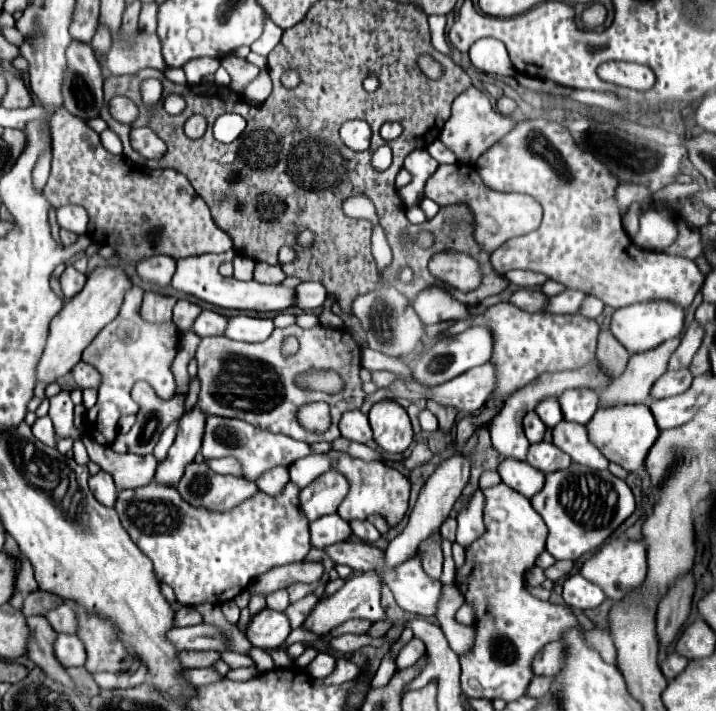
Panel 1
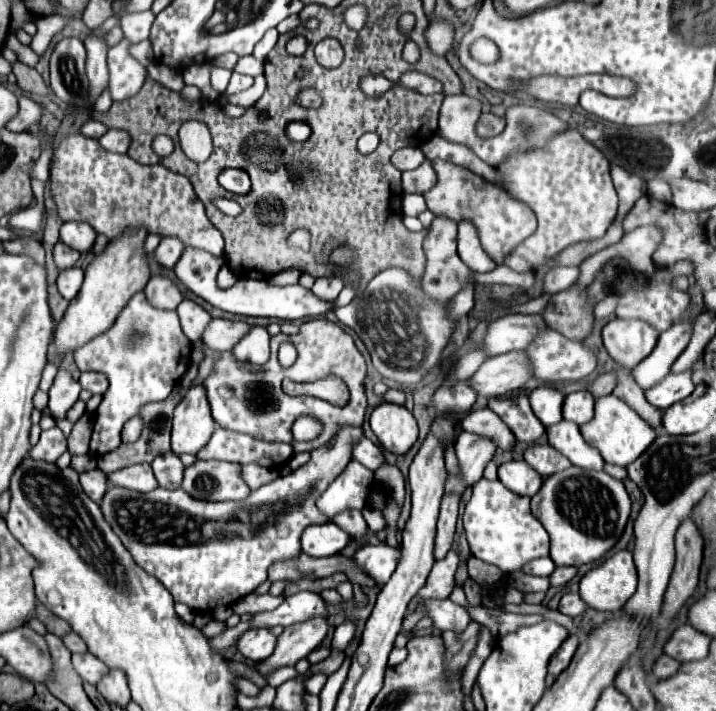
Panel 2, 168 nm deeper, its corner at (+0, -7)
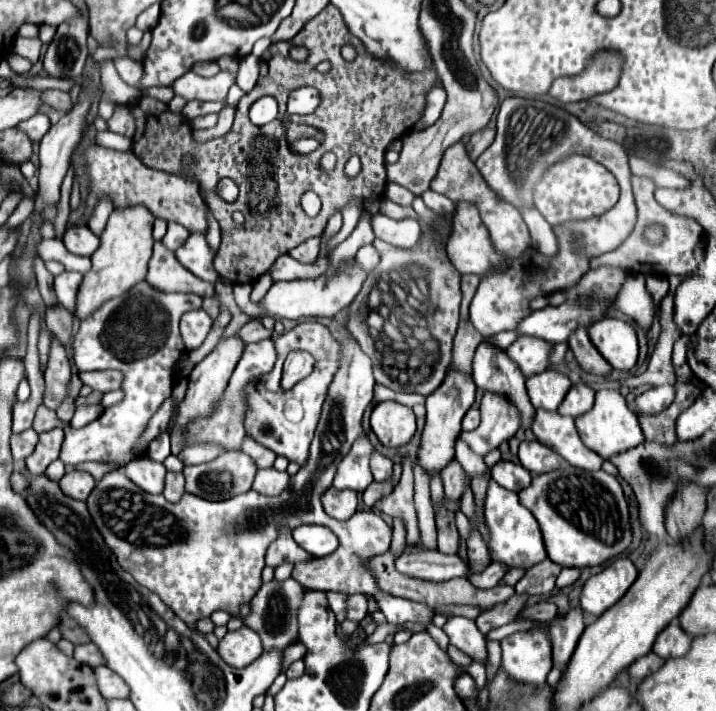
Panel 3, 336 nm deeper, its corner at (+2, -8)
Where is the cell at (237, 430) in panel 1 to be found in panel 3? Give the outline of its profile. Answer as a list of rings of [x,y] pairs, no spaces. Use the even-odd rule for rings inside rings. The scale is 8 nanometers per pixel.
[[[192,445],[192,447],[182,449],[178,459],[184,465],[198,465],[198,463],[204,463],[204,461],[212,461],[220,453],[224,453],[224,449],[214,447],[214,445]]]

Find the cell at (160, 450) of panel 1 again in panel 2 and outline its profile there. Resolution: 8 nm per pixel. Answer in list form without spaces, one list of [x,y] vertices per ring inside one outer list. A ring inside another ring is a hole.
[[[164,452],[164,454],[156,456],[152,462],[152,470],[154,470],[154,476],[160,486],[164,486],[168,490],[180,488],[184,466],[174,452]]]

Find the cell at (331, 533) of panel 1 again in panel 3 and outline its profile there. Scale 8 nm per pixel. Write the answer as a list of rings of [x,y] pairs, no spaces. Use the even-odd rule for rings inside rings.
[[[300,525],[292,531],[292,537],[312,557],[326,557],[338,547],[336,535],[322,525]]]

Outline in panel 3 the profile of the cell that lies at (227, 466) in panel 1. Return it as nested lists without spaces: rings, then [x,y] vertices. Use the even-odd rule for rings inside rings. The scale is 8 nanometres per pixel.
[[[270,467],[270,469],[260,469],[256,473],[252,489],[258,491],[258,493],[262,493],[262,495],[276,497],[284,489],[288,489],[288,485],[290,485],[290,475],[288,473],[280,473],[274,467]]]

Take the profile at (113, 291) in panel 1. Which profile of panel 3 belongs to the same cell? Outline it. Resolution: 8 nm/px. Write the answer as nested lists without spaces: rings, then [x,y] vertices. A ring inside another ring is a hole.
[[[130,205],[124,209],[114,209],[110,213],[110,219],[100,235],[100,247],[92,255],[92,269],[84,275],[84,281],[78,291],[78,319],[88,317],[88,313],[92,313],[96,305],[102,305],[112,297],[118,297],[132,285],[144,281],[154,243],[152,223],[154,215],[144,205]]]

